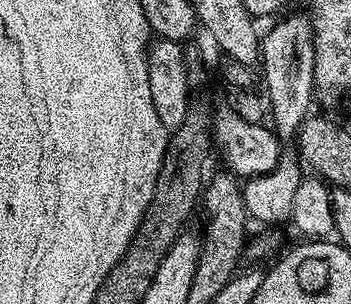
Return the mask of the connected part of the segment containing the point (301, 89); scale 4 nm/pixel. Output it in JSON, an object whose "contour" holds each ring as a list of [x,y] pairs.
{"contour":[[[283,16],[267,34],[263,34],[260,47],[260,70],[264,73],[266,101],[272,130],[282,143],[295,140],[301,125],[308,118],[314,99],[313,81],[313,37],[312,23],[309,16]]]}

